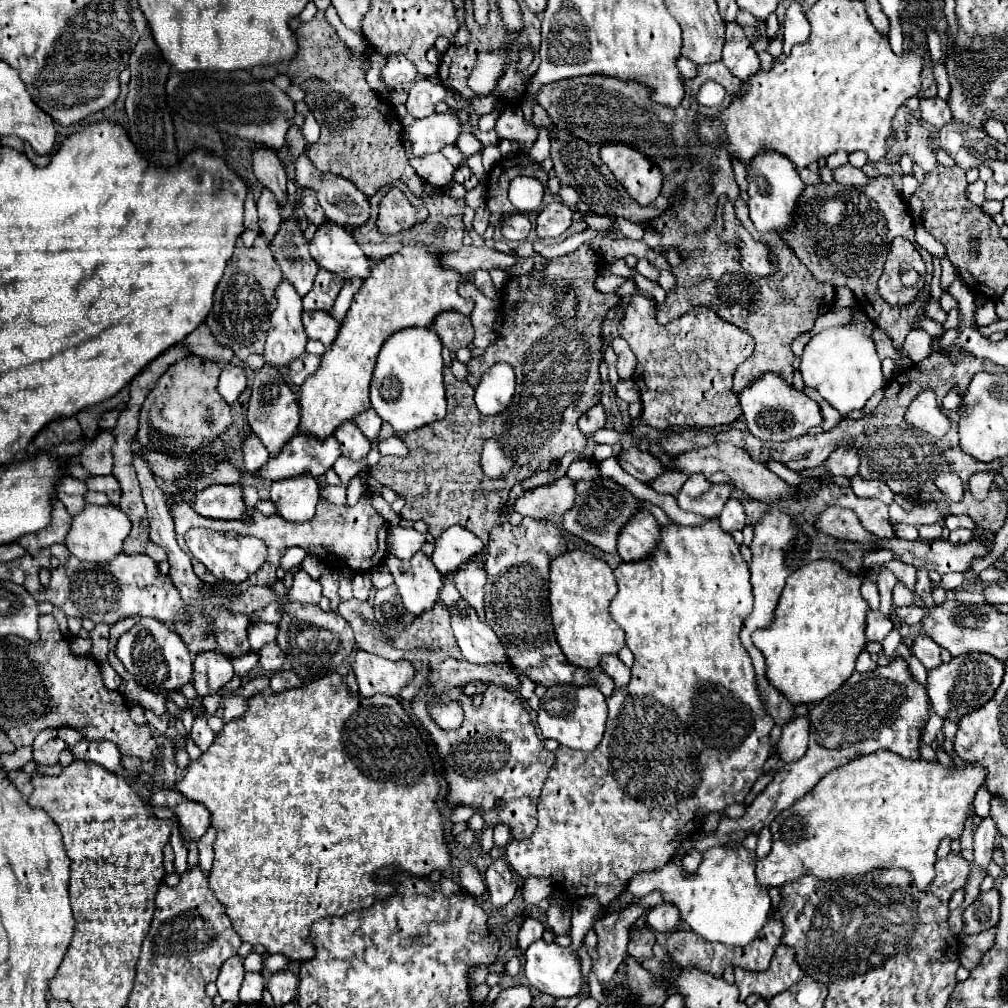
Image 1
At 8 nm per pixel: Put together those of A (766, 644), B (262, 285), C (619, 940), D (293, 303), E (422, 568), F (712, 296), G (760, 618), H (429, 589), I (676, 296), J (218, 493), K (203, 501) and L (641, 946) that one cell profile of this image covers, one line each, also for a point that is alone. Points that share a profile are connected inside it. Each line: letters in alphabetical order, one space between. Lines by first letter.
A
B
C
D
E H
F I
G
J K
L

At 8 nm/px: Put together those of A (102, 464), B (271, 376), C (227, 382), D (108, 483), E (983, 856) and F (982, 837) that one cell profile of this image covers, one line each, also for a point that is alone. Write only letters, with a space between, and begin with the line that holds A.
A
B
C
D
E F

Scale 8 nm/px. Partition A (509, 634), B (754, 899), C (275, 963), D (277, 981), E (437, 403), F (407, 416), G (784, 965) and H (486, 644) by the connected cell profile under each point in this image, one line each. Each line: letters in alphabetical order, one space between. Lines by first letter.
A
B
C
D
E F
G
H

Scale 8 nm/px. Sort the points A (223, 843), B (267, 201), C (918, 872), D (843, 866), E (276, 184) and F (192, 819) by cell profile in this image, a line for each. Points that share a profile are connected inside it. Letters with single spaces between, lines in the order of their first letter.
A
B
C D
E
F

